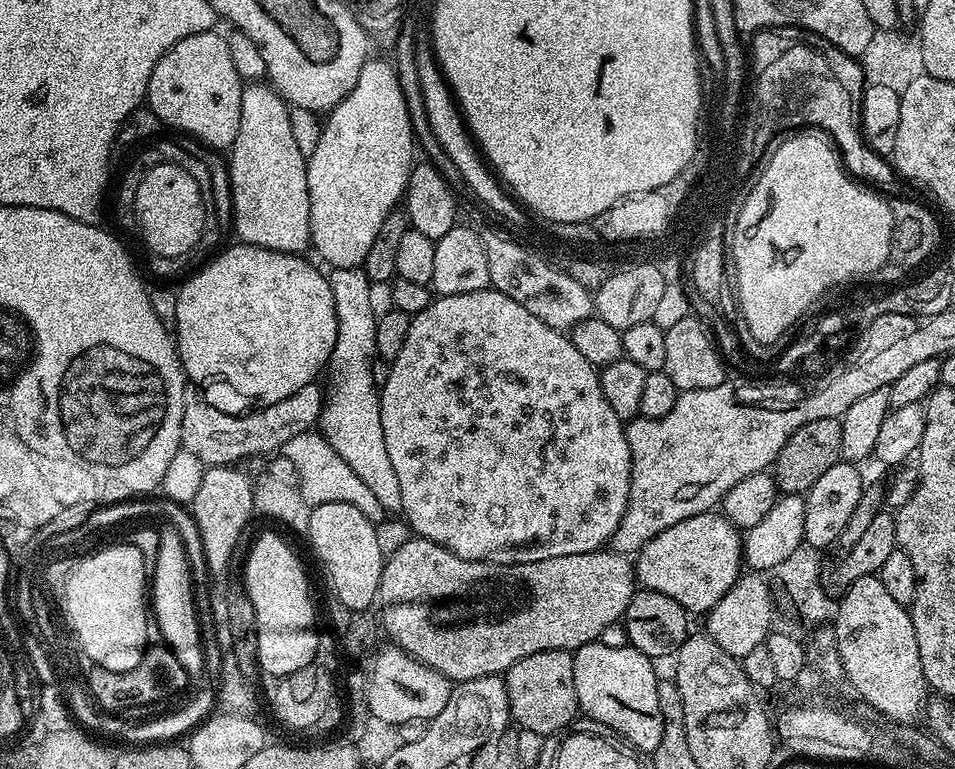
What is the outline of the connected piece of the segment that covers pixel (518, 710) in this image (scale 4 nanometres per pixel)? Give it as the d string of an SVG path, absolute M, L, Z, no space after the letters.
M569 649L539 651L536 654L527 655L520 659L514 666L505 672L505 684L507 686L507 698L511 706L512 720L520 724L523 731L538 734L542 737L561 733L564 726L573 723L579 711L577 691L574 688L574 654Z

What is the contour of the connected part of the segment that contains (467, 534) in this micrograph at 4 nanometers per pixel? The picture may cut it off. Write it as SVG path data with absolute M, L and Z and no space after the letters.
M489 286L470 294L436 296L426 310L411 317L405 344L390 362L388 377L379 385L382 434L386 438L386 454L394 465L398 487L402 490L400 512L415 535L438 542L446 550L467 560L488 560L492 564L525 564L542 562L566 554L599 552L612 535L628 509L632 494L632 451L628 445L625 421L606 402L597 368L573 346L561 329L546 326L530 310L506 298L506 294Z

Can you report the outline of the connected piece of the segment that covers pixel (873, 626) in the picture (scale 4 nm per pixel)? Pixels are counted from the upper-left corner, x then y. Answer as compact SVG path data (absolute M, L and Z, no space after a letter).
M879 575L860 576L843 592L840 604L835 605L834 627L844 680L852 683L853 690L870 707L896 720L897 725L915 725L921 719L930 689L922 674L922 658L918 658L911 611L887 593Z

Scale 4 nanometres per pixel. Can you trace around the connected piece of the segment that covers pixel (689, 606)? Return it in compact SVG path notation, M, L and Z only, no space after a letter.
M716 510L686 518L650 538L635 553L634 567L644 588L674 598L690 614L707 614L742 575L741 529Z

